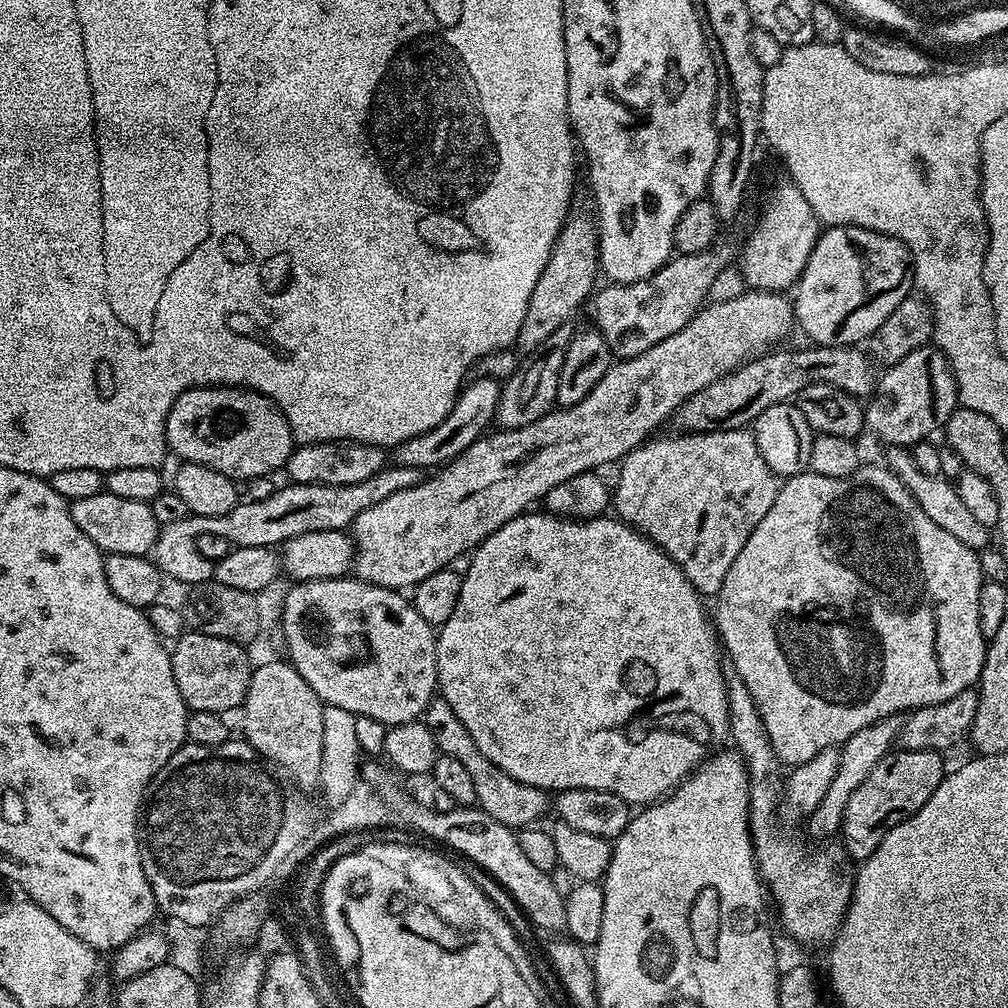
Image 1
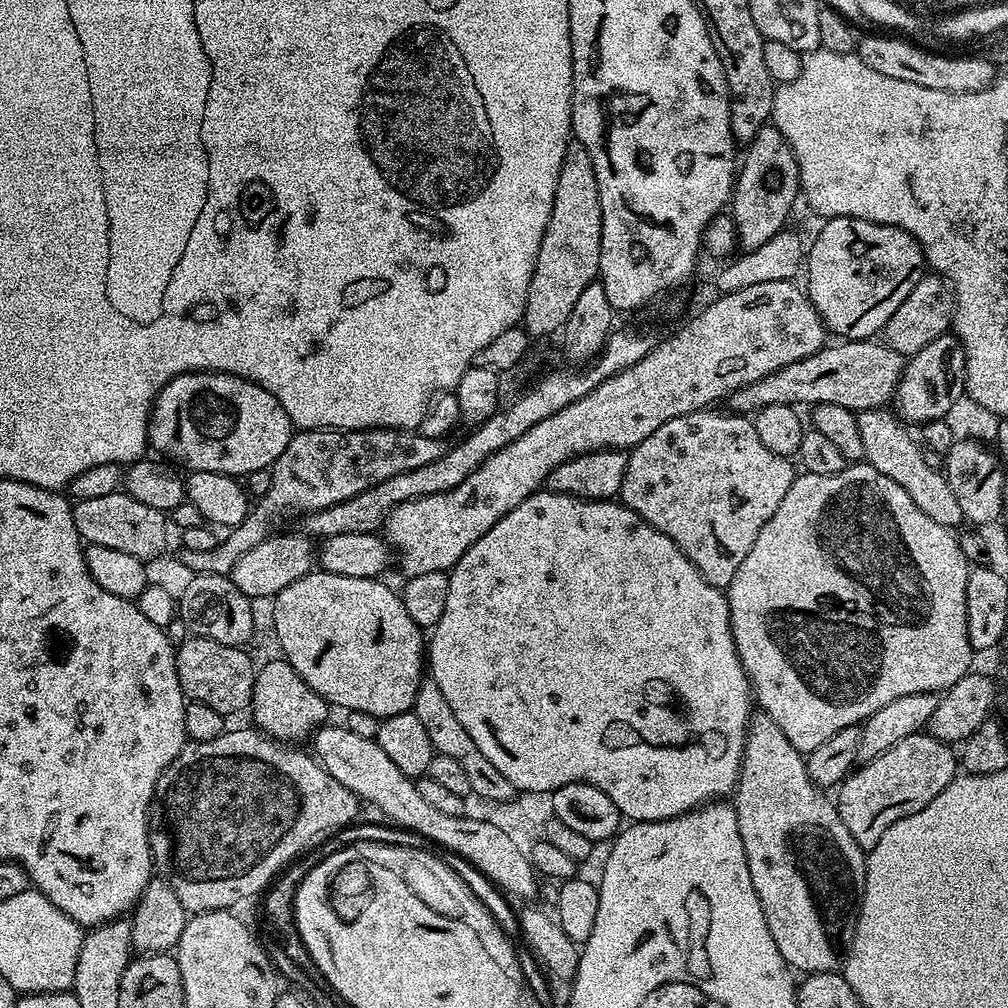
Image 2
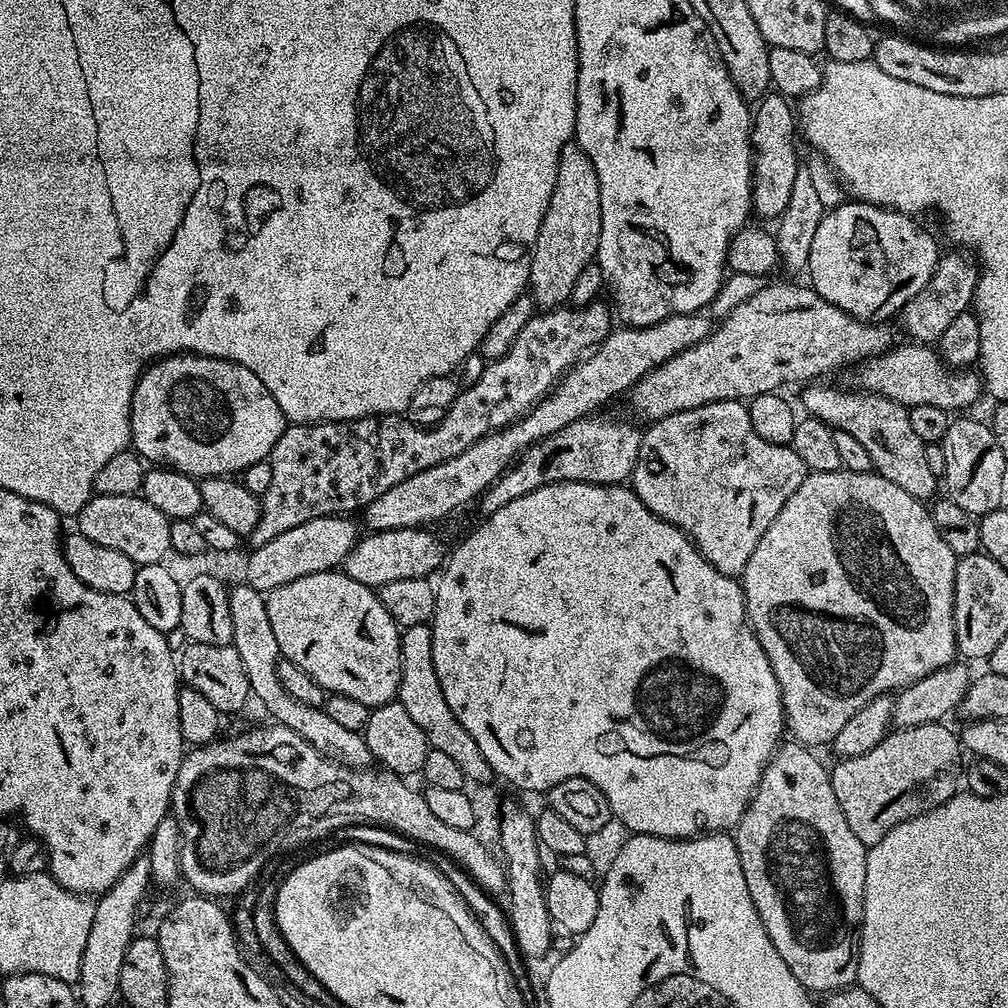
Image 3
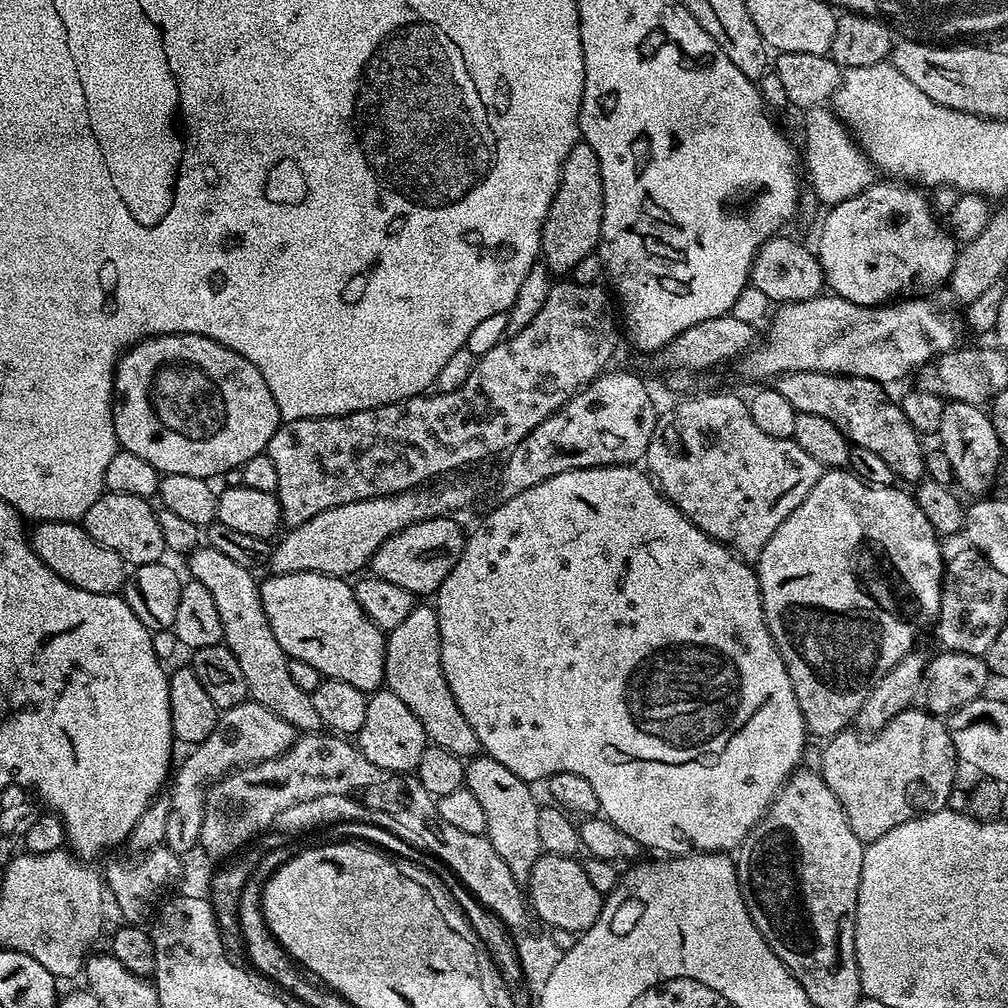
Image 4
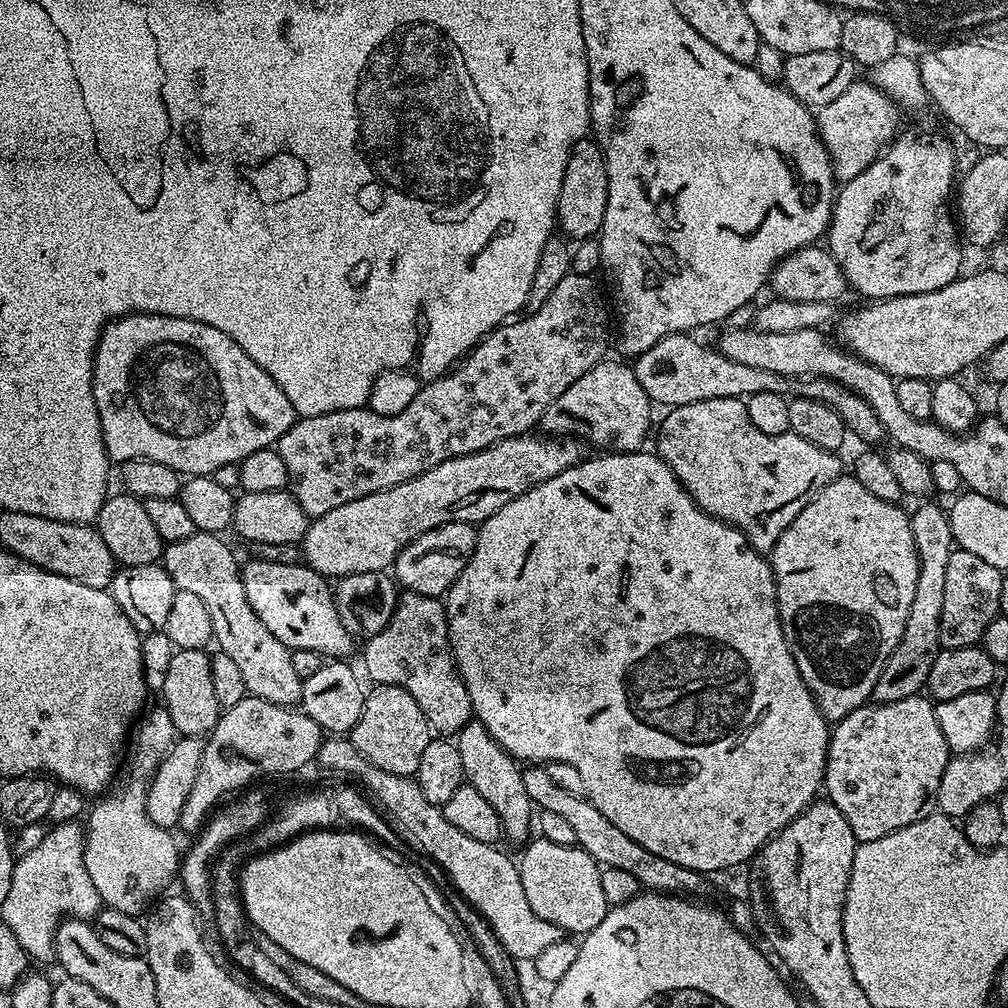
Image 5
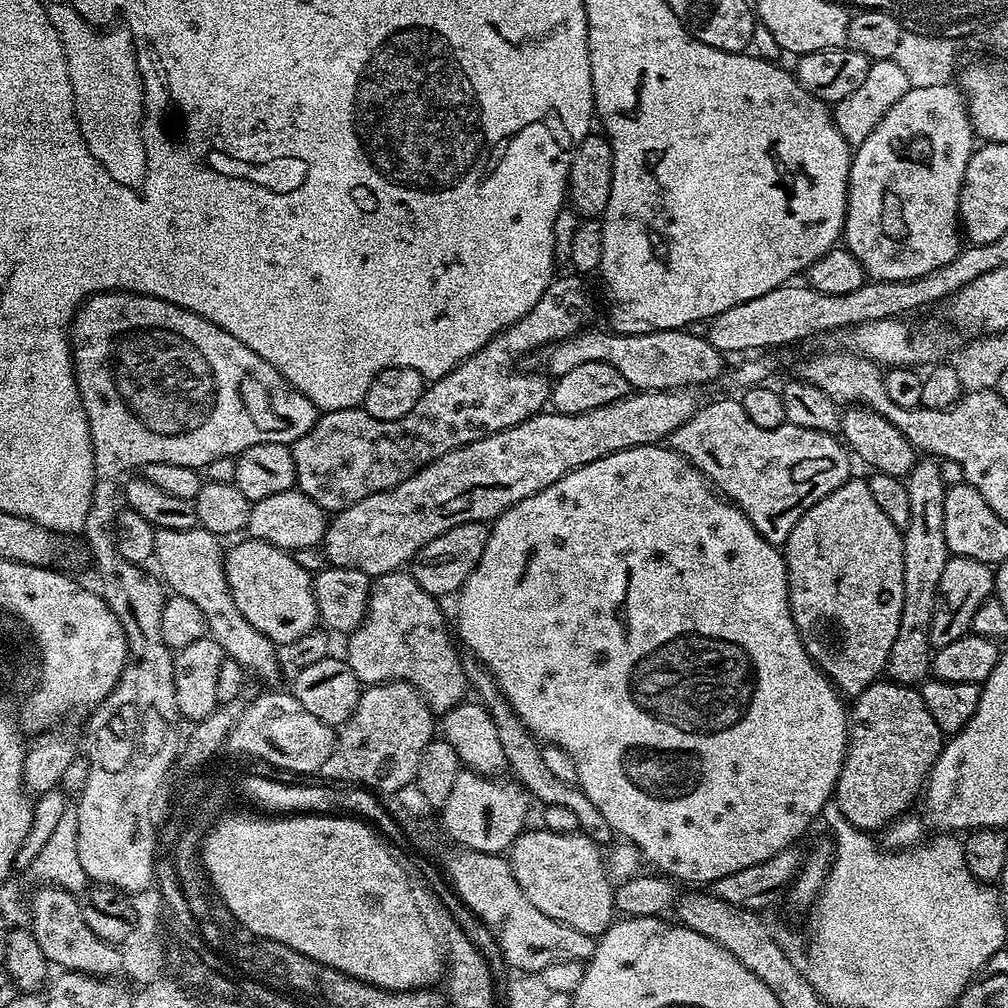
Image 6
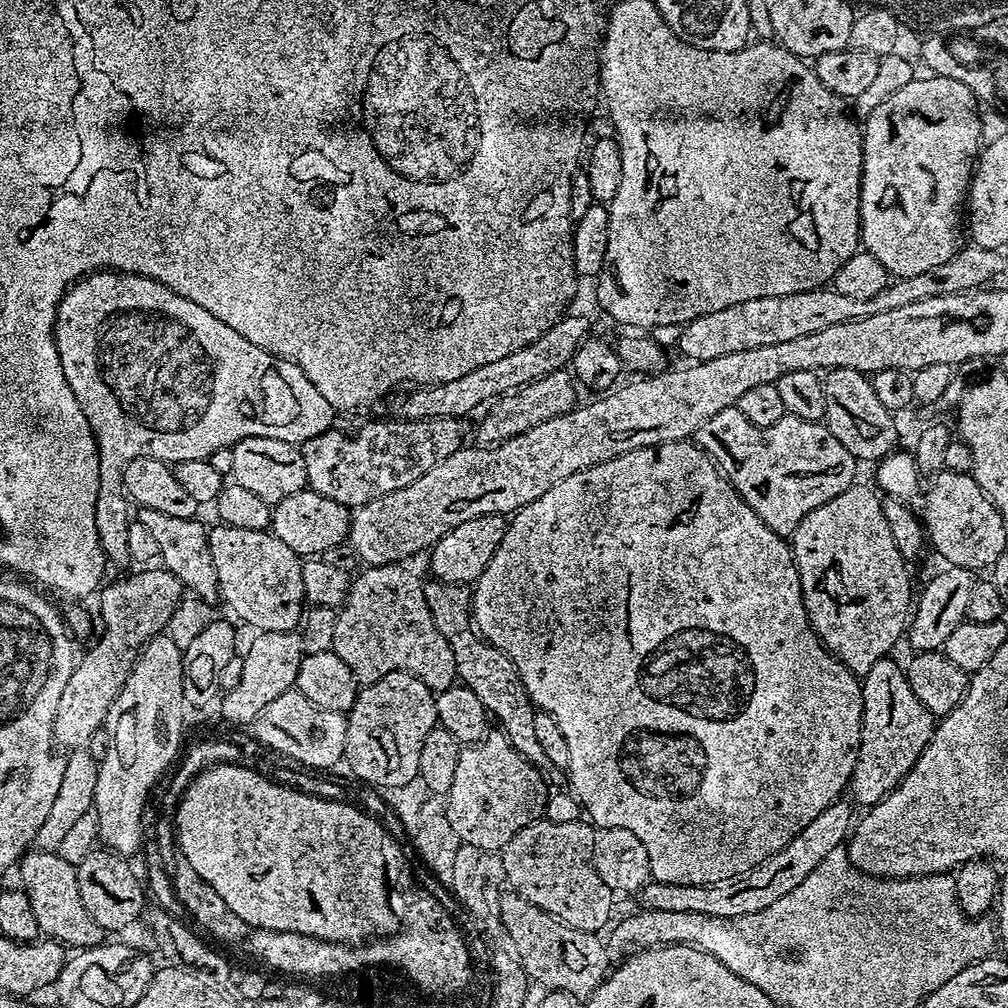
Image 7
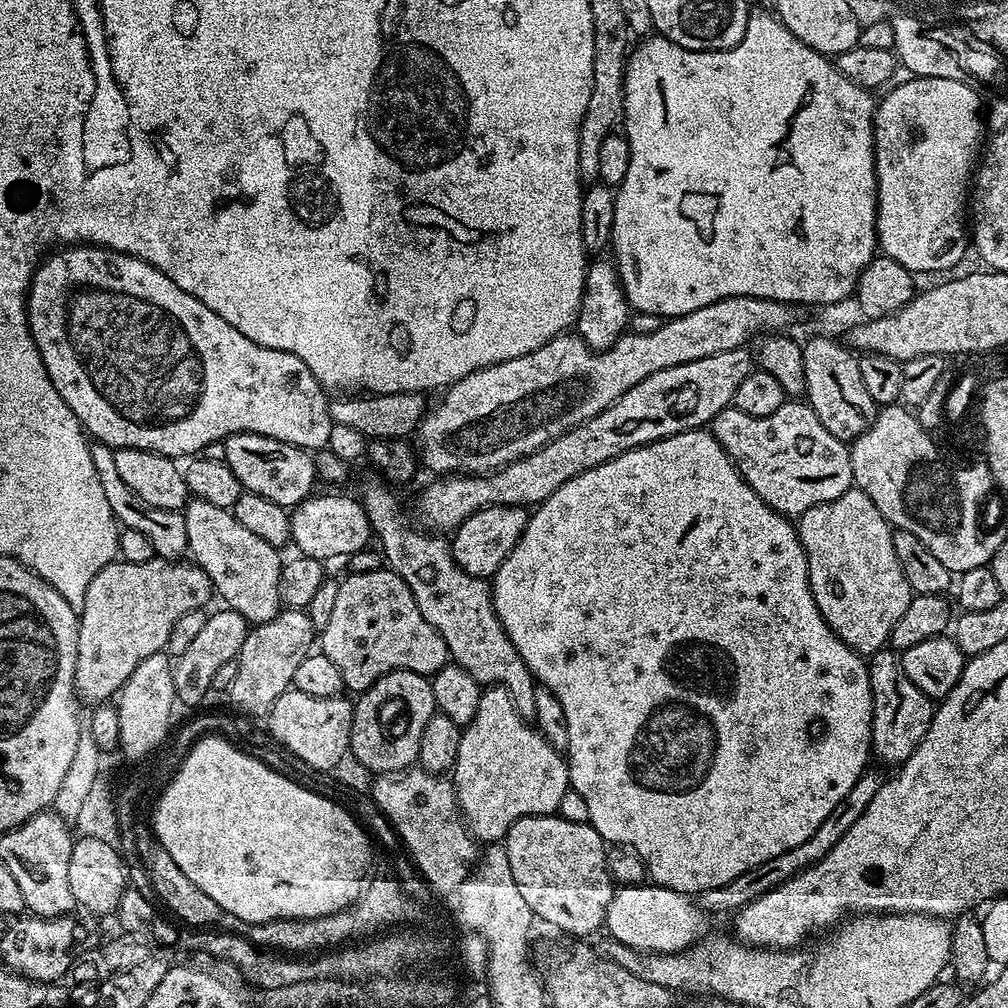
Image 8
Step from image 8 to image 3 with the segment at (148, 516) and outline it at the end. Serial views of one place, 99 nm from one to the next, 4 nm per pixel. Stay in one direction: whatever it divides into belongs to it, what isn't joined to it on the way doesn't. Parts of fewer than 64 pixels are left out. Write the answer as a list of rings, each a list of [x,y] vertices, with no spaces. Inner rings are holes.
[[[240,582],[229,591],[230,620],[234,626],[232,647],[238,650],[238,658],[242,658],[242,666],[246,669],[246,682],[249,693],[260,699],[260,704],[273,716],[275,723],[282,728],[294,730],[298,738],[310,742],[314,750],[347,768],[364,770],[373,763],[372,751],[366,746],[363,735],[354,730],[345,730],[339,722],[334,722],[323,707],[306,706],[306,702],[298,702],[286,686],[278,678],[278,666],[281,654],[278,650],[278,638],[274,638],[274,629],[270,626],[270,614],[266,614],[268,605],[265,593],[254,590],[249,584]]]

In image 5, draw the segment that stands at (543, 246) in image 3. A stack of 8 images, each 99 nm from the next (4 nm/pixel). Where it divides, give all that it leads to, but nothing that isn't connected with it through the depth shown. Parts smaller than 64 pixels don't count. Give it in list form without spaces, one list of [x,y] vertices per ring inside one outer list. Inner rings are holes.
[[[595,139],[579,140],[566,162],[566,174],[562,178],[562,190],[558,194],[556,222],[559,231],[572,242],[595,237],[602,226],[602,218],[606,218],[607,197],[608,179],[602,150]]]

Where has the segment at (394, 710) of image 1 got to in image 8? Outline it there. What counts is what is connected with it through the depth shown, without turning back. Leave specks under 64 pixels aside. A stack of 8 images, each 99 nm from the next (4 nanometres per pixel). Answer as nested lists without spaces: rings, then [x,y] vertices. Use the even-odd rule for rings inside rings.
[[[189,499],[183,509],[186,518],[186,538],[188,539],[188,556],[207,574],[212,583],[213,593],[224,599],[223,603],[233,608],[242,618],[246,618],[249,625],[255,626],[262,622],[270,622],[282,611],[280,603],[280,565],[282,563],[281,553],[270,542],[262,542],[258,534],[246,530],[234,514],[222,506],[214,506],[211,502]]]

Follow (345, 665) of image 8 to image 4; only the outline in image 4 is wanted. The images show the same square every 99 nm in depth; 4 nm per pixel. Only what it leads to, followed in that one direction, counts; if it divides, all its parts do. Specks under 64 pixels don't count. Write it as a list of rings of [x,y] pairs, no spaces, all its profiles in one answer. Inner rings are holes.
[[[435,607],[413,608],[410,618],[406,618],[402,626],[387,633],[384,684],[387,691],[398,694],[398,698],[402,698],[402,702],[414,710],[414,718],[422,722],[422,730],[431,743],[461,758],[471,758],[481,751],[478,734],[474,734],[470,722],[466,722],[466,714],[458,710],[458,702],[454,702],[454,694],[450,694],[450,686],[446,686],[446,678],[442,674],[442,642]]]

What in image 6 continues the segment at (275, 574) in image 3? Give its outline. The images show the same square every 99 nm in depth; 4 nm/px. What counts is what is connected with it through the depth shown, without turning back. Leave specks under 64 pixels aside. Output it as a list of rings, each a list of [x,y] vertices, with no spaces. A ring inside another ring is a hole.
[[[675,388],[669,392],[633,391],[621,400],[582,414],[545,410],[528,417],[518,426],[482,438],[478,442],[470,442],[458,450],[450,450],[442,454],[442,458],[430,462],[425,468],[406,478],[406,482],[402,482],[397,488],[370,494],[370,498],[362,498],[362,502],[354,502],[354,506],[335,513],[322,541],[329,565],[333,568],[362,570],[370,578],[401,571],[416,557],[418,550],[422,550],[422,546],[446,534],[446,530],[454,526],[469,524],[475,520],[491,522],[510,506],[522,502],[522,498],[538,494],[538,490],[546,490],[546,486],[558,482],[558,478],[562,478],[567,472],[578,470],[598,458],[621,452],[623,448],[667,441],[672,432],[678,430],[678,426],[685,424],[696,413],[696,395],[695,391],[687,388]]]

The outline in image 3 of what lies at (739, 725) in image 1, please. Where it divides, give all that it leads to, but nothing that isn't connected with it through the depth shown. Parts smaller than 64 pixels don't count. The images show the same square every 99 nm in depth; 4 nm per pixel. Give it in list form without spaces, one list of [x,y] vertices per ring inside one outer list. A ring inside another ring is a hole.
[[[799,742],[781,743],[776,751],[772,753],[772,759],[764,768],[762,778],[758,782],[755,794],[748,804],[748,809],[742,814],[734,829],[734,839],[738,858],[742,862],[742,874],[746,874],[746,887],[750,890],[750,898],[754,902],[754,910],[758,910],[758,918],[762,918],[762,926],[766,926],[766,934],[770,934],[770,942],[774,942],[774,950],[782,954],[782,962],[790,966],[794,978],[802,982],[802,986],[809,993],[824,992],[831,994],[840,991],[841,988],[850,988],[856,984],[856,965],[854,953],[858,948],[860,938],[860,925],[864,923],[864,891],[866,890],[866,858],[868,848],[858,837],[854,830],[850,830],[846,823],[846,814],[842,814],[842,806],[838,806],[838,798],[834,798],[834,786],[829,769],[815,756],[811,747]]]

